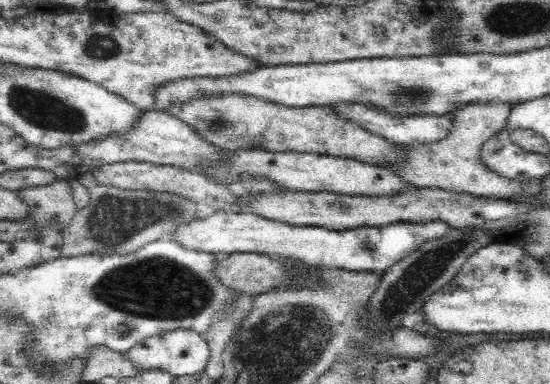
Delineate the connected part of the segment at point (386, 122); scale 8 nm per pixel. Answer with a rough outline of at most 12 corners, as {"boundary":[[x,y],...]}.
{"boundary":[[332,105],[398,145],[444,141],[450,116],[392,117],[363,105]]}

